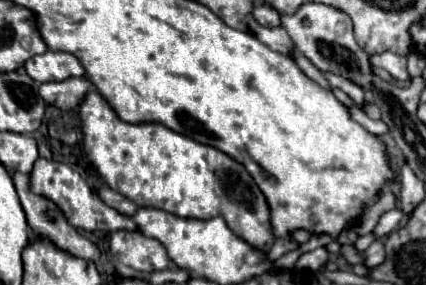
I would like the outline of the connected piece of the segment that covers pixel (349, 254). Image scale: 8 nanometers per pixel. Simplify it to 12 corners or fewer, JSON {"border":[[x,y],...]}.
{"border":[[342,245],[344,259],[352,265],[364,263],[364,255],[352,245]]}

